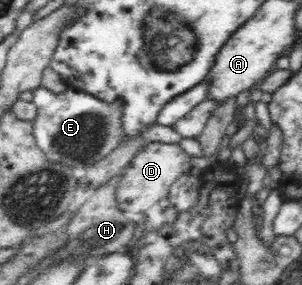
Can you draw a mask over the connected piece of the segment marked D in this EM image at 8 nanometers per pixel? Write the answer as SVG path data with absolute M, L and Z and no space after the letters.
M150 142L145 144L141 151L137 151L130 163L119 175L119 181L115 185L115 197L117 208L121 211L141 211L141 205L155 205L159 199L167 199L173 184L181 175L192 171L187 154L179 144Z

